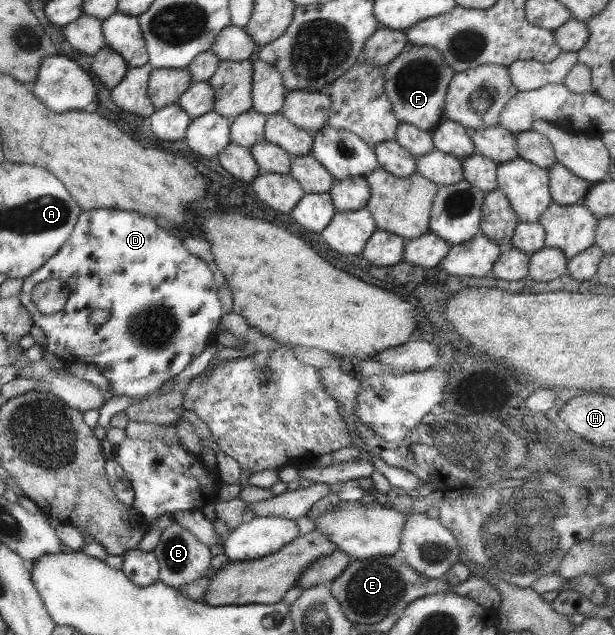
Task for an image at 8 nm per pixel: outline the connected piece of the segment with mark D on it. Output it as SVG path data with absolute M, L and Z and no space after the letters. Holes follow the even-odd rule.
M101 208L99 210L87 210L81 212L75 222L75 227L71 230L71 235L67 241L45 264L42 268L35 270L29 277L23 279L22 288L18 294L21 306L30 314L32 324L39 326L43 336L45 337L45 351L52 354L53 357L61 359L65 363L84 362L86 365L95 367L108 381L109 390L115 396L132 396L136 400L142 399L145 394L152 394L161 387L161 385L169 378L173 378L184 369L187 364L199 356L207 346L214 344L215 330L222 315L222 304L218 298L218 290L213 284L213 274L207 268L207 264L199 258L192 256L183 246L181 240L173 238L171 234L167 234L165 230L161 230L151 218L141 215L135 211L127 210L109 210ZM44 280L58 280L65 282L65 286L69 289L68 298L65 306L56 313L50 315L42 315L37 311L29 299L31 289ZM95 310L107 310L108 319L103 324L89 324L89 315Z

